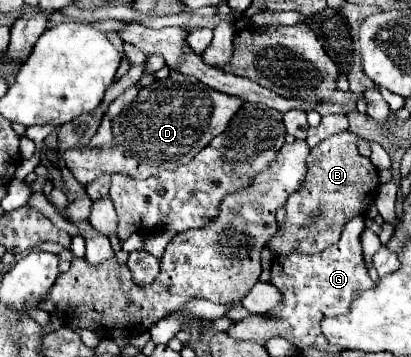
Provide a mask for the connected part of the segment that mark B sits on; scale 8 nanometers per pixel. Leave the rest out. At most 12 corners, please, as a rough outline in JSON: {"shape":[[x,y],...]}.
{"shape":[[350,131],[310,149],[304,185],[268,241],[320,253],[376,199]]}

